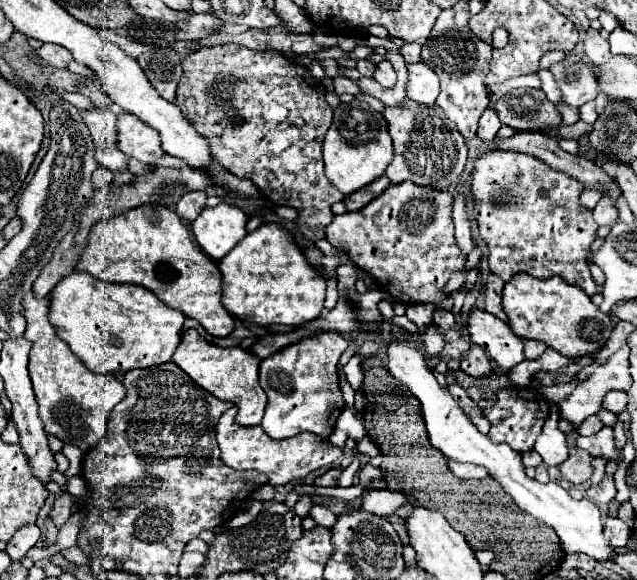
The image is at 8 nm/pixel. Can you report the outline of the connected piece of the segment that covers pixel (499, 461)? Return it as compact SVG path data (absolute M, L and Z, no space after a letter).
M391 343L389 347L389 373L401 381L421 403L423 419L427 425L429 441L435 449L439 449L447 459L457 463L473 463L481 465L489 471L489 475L501 483L501 487L511 495L515 505L525 511L527 515L547 523L557 537L561 539L561 547L565 553L585 553L593 557L595 561L611 559L611 545L603 539L603 525L601 525L601 511L589 501L581 499L575 501L567 489L563 489L557 483L539 483L537 479L527 477L525 465L521 461L521 455L513 451L505 443L493 443L487 435L479 433L477 427L471 423L471 419L463 413L463 409L453 401L447 389L439 387L433 373L425 365L425 355L417 351L415 347L403 345L403 343Z

